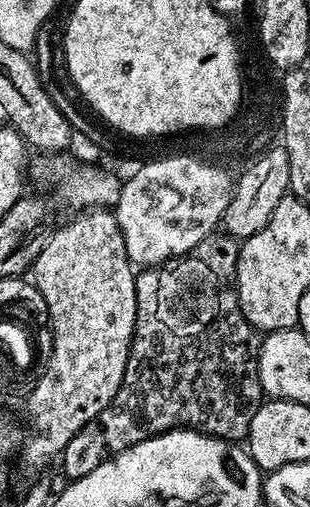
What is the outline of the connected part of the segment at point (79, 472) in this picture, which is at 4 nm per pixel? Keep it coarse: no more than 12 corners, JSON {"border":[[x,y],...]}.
{"border":[[224,231],[136,273],[123,382],[70,482],[152,436],[248,437],[259,333]]}

